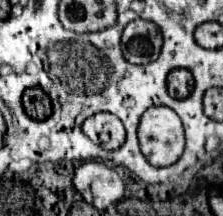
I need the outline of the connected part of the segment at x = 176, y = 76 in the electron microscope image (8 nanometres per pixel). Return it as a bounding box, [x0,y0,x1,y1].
[167,68,193,98]

